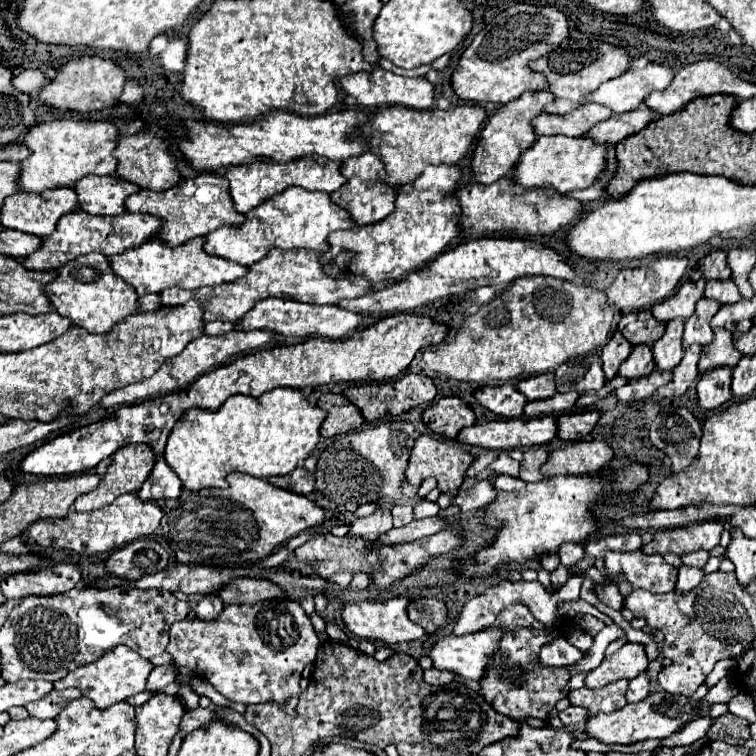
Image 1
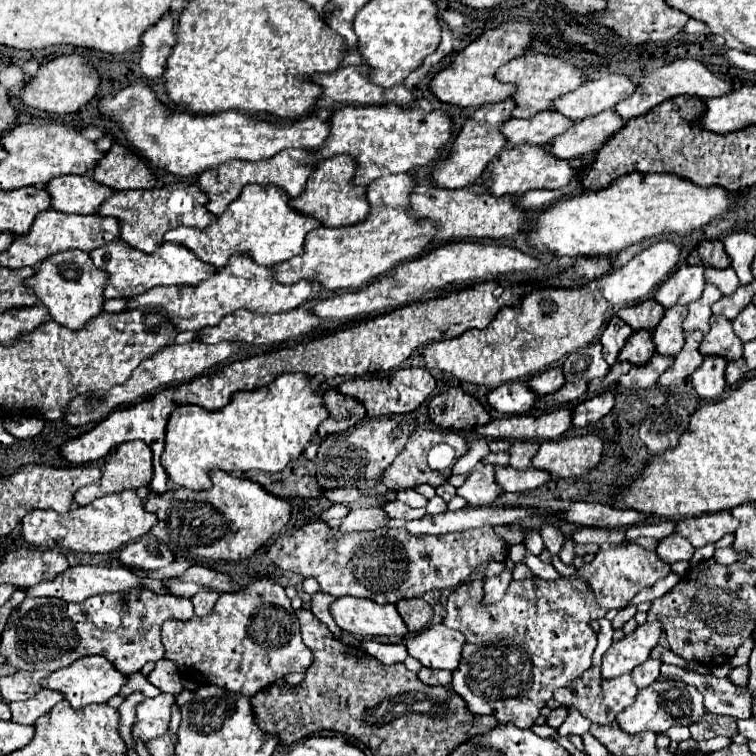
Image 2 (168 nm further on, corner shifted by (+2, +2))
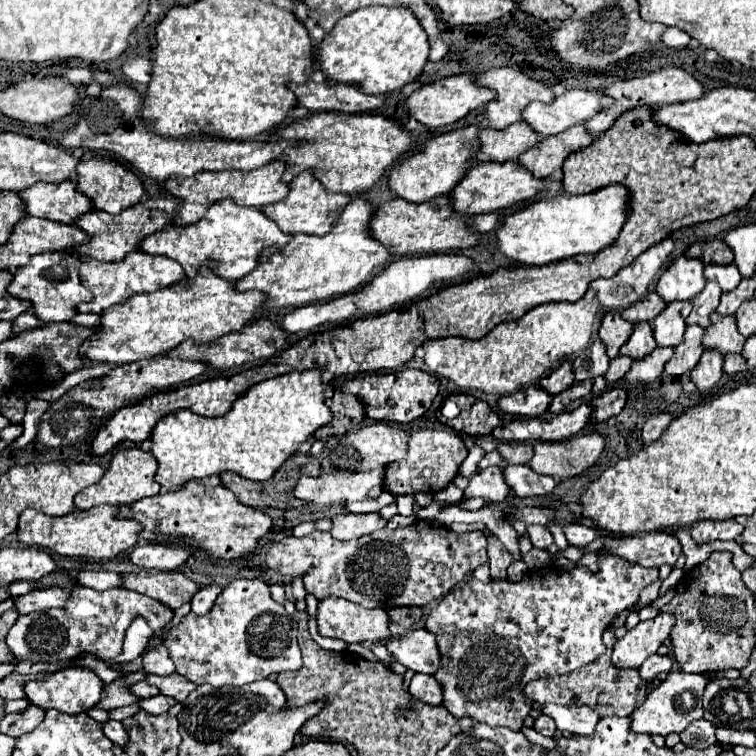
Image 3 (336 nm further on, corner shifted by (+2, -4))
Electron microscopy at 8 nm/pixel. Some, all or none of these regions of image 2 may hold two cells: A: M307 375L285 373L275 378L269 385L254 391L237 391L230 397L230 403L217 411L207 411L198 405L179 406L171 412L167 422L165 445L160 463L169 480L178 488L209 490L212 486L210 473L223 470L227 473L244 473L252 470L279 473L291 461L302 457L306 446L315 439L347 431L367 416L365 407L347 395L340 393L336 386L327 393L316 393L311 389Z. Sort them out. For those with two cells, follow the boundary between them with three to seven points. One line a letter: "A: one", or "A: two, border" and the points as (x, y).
A: two, border (321, 394), (322, 403), (328, 415), (318, 425), (315, 431), (316, 434)

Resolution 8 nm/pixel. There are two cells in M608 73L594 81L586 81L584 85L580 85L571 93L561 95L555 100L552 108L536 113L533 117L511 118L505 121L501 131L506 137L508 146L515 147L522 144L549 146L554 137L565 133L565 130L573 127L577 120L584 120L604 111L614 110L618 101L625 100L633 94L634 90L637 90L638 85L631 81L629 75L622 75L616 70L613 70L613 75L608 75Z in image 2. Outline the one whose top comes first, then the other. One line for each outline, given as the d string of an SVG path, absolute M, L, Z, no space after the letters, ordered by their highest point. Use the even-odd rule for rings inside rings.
M613 70L613 75L608 73L594 81L586 81L571 93L558 97L552 106L554 112L577 122L614 110L618 101L625 100L637 90L638 85L631 81L629 75L622 75L616 70Z
M549 108L533 117L511 118L505 121L501 131L509 147L522 144L549 146L554 137L565 133L575 122Z

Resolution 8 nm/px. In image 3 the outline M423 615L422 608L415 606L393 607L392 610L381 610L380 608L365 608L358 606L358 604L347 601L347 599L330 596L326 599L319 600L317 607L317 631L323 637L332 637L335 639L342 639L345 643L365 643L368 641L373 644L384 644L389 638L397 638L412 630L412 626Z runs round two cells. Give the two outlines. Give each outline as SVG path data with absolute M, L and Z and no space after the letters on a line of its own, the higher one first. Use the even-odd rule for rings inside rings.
M330 596L329 598L319 600L316 619L319 635L322 635L323 637L342 639L345 643L360 644L368 641L373 644L384 644L384 642L387 642L390 638L389 617L387 616L386 610L361 607L358 606L358 604L347 601L347 599Z
M415 606L393 607L386 610L389 617L390 638L397 638L412 630L412 626L423 615L422 608Z

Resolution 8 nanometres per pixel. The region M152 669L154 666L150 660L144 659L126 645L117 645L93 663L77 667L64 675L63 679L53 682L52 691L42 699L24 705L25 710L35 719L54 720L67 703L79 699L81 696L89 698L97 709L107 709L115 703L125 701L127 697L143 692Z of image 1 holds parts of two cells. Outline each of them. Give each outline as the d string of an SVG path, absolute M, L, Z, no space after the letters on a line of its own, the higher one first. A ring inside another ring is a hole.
M117 645L93 663L69 671L63 679L53 682L53 686L58 690L66 688L79 690L82 697L89 698L97 709L107 709L115 703L125 701L127 697L143 692L152 669L154 666L150 660L144 659L126 645Z
M53 688L52 691L42 699L32 701L24 706L25 710L28 711L28 714L35 719L54 720L67 703L79 699L81 696L79 690L74 688L62 690Z

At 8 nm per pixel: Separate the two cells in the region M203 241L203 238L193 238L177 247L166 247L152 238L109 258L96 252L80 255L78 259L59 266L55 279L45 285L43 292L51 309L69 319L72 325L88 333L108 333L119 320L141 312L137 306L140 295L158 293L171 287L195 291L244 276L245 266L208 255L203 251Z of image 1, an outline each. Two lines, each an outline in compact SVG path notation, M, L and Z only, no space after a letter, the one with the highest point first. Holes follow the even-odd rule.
M193 238L177 247L166 247L158 239L150 239L139 246L126 249L123 253L111 255L108 262L111 270L131 285L137 296L149 292L158 293L163 289L180 287L180 289L195 291L201 287L228 283L244 276L246 268L230 260L208 255L203 251L203 238Z
M96 252L80 255L78 259L59 266L55 279L45 285L43 292L51 309L88 333L108 333L119 320L141 312L137 306L138 296L131 285L111 270L108 257Z

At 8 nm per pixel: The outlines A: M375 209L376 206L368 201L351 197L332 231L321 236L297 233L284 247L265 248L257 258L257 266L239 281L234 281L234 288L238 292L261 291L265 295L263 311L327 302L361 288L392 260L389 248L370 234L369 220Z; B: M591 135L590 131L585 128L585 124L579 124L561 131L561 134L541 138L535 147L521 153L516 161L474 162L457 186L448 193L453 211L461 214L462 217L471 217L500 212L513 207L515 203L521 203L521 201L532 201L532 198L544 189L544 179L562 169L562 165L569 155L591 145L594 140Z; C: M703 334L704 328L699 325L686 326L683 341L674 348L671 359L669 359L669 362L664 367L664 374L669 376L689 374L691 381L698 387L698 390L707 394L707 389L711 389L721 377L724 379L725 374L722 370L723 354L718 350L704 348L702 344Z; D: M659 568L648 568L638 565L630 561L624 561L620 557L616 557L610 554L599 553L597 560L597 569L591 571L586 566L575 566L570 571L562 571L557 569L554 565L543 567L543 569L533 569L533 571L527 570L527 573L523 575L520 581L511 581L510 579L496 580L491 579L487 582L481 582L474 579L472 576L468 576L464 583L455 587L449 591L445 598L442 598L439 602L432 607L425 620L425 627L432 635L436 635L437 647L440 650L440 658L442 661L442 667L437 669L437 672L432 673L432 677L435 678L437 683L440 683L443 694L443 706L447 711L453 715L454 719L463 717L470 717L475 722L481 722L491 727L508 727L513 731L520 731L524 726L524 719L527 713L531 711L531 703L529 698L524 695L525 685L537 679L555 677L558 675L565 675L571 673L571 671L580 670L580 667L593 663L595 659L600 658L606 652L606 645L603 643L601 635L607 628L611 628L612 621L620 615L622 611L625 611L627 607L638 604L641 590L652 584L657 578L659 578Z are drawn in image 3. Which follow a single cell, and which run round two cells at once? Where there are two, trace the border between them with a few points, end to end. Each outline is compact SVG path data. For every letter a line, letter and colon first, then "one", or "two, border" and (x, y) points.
A: one
B: two, border (516, 162), (522, 164), (535, 176), (543, 179)
C: two, border (704, 348), (697, 361), (689, 374)
D: one

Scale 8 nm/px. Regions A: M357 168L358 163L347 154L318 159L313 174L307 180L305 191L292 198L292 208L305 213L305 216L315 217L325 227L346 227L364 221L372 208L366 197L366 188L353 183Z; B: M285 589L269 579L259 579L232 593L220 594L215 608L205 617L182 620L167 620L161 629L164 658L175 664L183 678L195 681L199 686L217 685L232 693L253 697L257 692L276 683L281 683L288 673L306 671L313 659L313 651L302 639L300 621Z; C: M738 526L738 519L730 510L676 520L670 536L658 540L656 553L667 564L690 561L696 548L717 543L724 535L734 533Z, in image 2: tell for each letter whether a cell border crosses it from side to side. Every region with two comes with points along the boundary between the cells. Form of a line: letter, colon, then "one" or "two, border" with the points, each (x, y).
A: one
B: one
C: two, border (670, 536), (683, 536), (695, 548)

